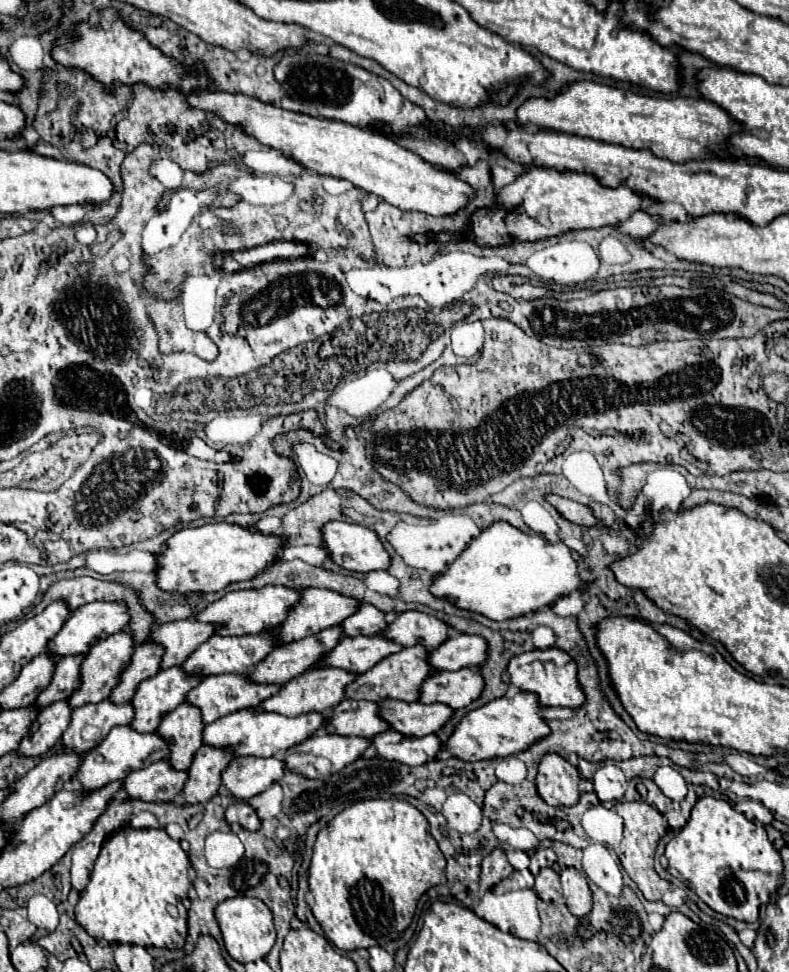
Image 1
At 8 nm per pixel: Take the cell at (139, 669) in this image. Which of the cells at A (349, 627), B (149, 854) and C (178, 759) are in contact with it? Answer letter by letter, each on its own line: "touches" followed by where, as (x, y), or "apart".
A: apart
B: apart
C: apart

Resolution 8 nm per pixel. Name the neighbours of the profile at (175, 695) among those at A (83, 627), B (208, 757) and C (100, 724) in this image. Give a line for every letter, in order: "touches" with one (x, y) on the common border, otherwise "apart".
A: apart
B: apart
C: touches (133, 712)

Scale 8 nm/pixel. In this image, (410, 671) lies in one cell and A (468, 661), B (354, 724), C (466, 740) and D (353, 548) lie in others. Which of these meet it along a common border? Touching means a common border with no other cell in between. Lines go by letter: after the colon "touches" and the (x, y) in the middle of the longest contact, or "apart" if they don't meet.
A: touches (426, 662)
B: touches (361, 699)
C: apart
D: apart

